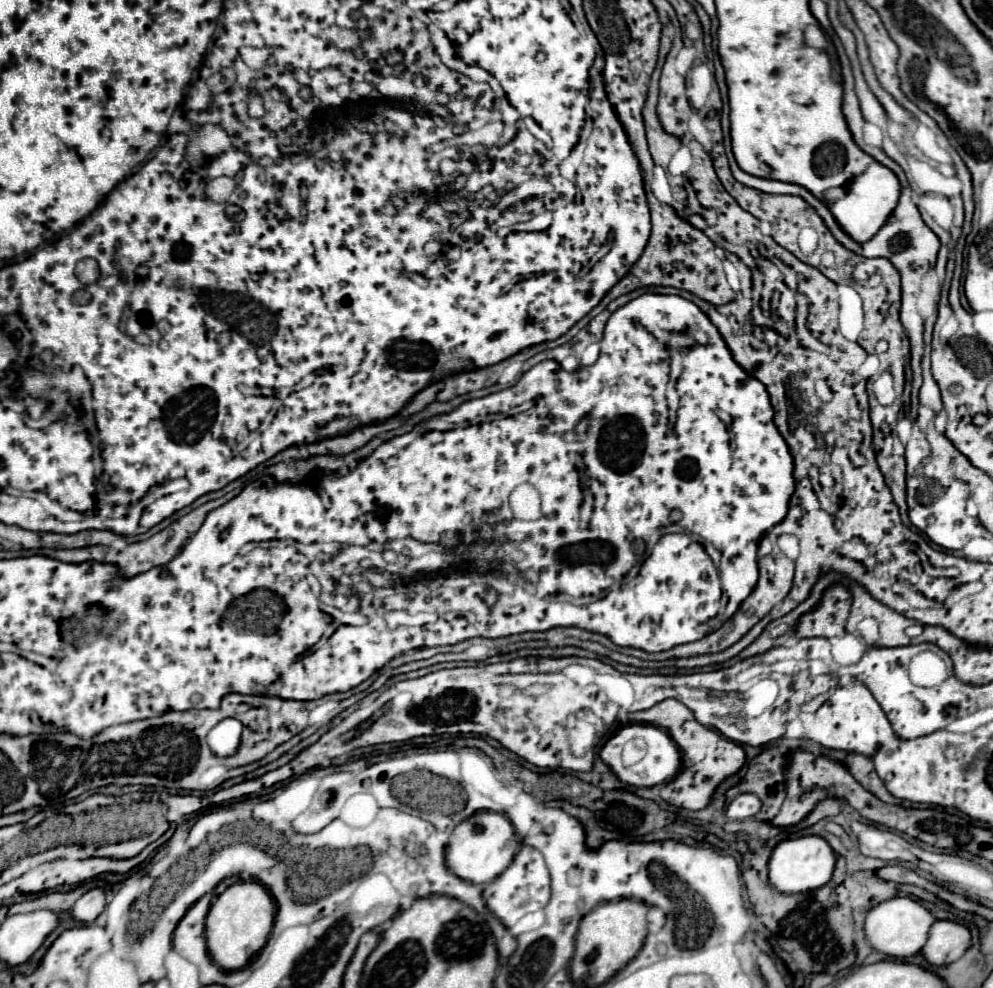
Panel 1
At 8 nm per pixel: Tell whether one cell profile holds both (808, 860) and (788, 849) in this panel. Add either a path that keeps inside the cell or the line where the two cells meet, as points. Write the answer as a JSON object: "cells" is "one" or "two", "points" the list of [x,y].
{"cells":"one","points":[[807,864]]}

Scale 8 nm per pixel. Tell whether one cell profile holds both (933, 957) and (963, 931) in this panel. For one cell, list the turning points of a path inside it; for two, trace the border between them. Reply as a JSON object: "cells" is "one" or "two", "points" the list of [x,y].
{"cells":"one","points":[[947,942]]}

